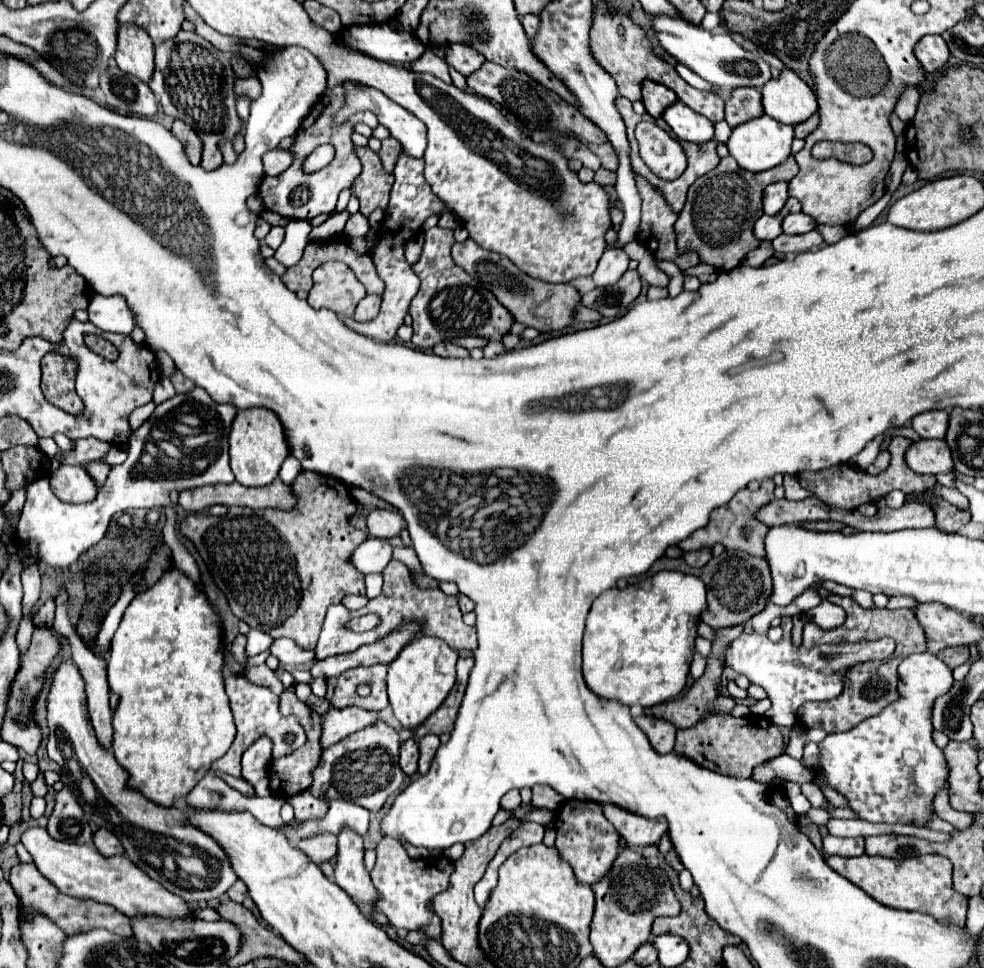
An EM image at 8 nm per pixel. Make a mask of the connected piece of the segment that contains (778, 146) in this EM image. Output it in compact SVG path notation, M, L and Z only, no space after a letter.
M761 115L757 119L751 119L739 127L733 129L727 147L729 153L737 159L737 163L747 171L767 171L779 163L783 163L791 155L791 143L793 143L793 125L779 123L767 115Z

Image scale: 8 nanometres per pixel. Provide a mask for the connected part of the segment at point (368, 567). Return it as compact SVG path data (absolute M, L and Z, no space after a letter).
M369 537L363 545L359 545L353 551L351 561L363 575L381 573L391 561L391 551L393 551L393 545L387 539Z

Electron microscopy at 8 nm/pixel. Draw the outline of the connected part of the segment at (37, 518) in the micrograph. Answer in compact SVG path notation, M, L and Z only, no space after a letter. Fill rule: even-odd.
M193 387L187 393L179 393L173 399L167 399L165 403L157 405L155 413L151 419L147 419L133 435L127 445L127 459L121 465L115 465L109 471L109 477L105 485L99 489L95 501L89 503L73 504L63 503L55 497L55 493L49 489L49 477L39 477L27 487L27 501L21 511L21 521L17 529L17 543L27 545L29 541L39 543L39 559L43 559L51 567L69 567L73 565L83 551L87 551L91 545L103 539L107 525L115 513L123 513L127 509L153 509L153 507L174 507L170 501L171 491L185 491L185 489L195 489L203 485L213 485L213 483L233 483L235 477L229 469L229 429L235 419L237 407L231 403L215 403L205 389ZM177 423L183 423L187 427L193 427L193 435L185 435L181 439L181 433L177 431ZM187 441L199 441L199 447L191 447Z

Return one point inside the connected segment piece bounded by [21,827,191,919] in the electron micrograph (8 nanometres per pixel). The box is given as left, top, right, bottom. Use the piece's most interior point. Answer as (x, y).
(78, 870)

